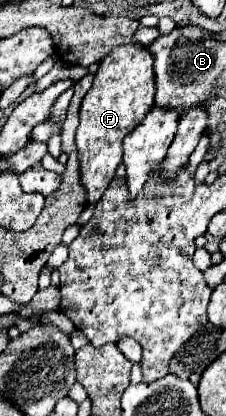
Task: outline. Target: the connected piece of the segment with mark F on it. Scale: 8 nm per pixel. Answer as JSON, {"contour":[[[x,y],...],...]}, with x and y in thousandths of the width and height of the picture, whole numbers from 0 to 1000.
{"contour":[[[566,106],[496,120],[416,178],[416,202],[363,240],[354,303],[336,313],[336,351],[354,375],[354,433],[381,452],[389,490],[425,490],[496,438],[540,389],[540,337],[575,322],[681,255],[681,163],[673,130],[637,111]]]}

